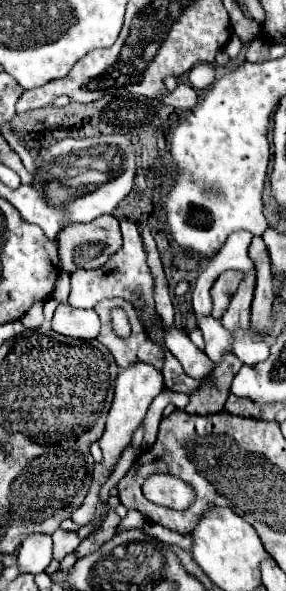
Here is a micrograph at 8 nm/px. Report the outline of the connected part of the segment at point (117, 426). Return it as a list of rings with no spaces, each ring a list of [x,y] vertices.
[[[134,363],[132,367],[126,367],[118,373],[118,379],[116,379],[116,395],[114,395],[114,401],[112,401],[112,407],[110,407],[110,413],[108,413],[108,421],[106,421],[106,431],[100,439],[100,449],[104,453],[104,459],[102,463],[96,463],[94,465],[94,473],[92,473],[92,485],[90,485],[90,491],[82,503],[82,507],[78,507],[74,513],[72,513],[72,521],[76,525],[86,525],[90,519],[92,519],[92,513],[98,505],[98,493],[100,493],[100,487],[102,483],[106,481],[106,477],[112,473],[112,469],[116,467],[118,459],[120,459],[120,453],[124,451],[126,445],[130,445],[130,439],[134,435],[134,431],[138,429],[138,425],[142,423],[152,399],[164,389],[164,379],[162,379],[162,373],[156,371],[156,367],[148,365],[148,363]]]

